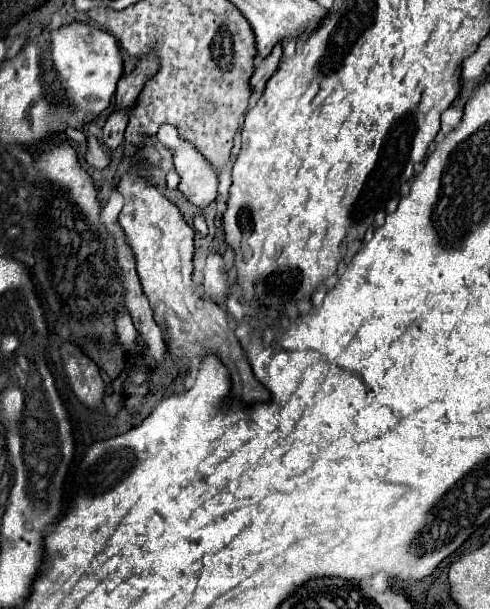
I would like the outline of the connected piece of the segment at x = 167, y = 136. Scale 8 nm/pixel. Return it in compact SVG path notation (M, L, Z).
M160 125L156 137L174 157L174 167L180 175L178 189L196 207L204 209L206 205L210 205L216 199L218 169L212 167L208 159L192 143L182 139L174 125Z

